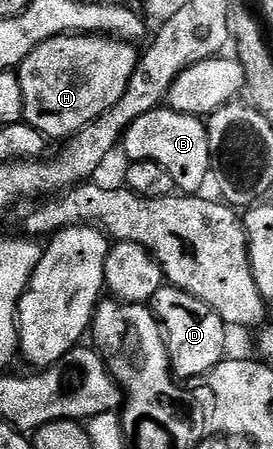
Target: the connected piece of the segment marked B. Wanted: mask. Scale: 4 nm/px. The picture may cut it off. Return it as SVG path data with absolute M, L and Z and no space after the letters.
M167 108L151 110L130 124L122 139L131 161L154 160L174 176L177 191L192 196L204 186L208 173L214 170L214 151L208 138L207 125L195 114L179 114Z

